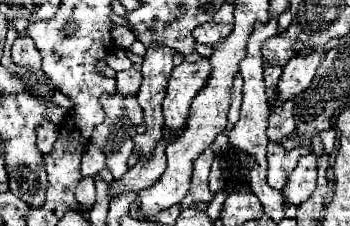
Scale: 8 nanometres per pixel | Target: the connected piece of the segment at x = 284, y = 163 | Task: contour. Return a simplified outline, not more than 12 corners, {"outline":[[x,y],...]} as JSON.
{"outline":[[267,146],[267,184],[281,190],[297,166],[297,150]]}

